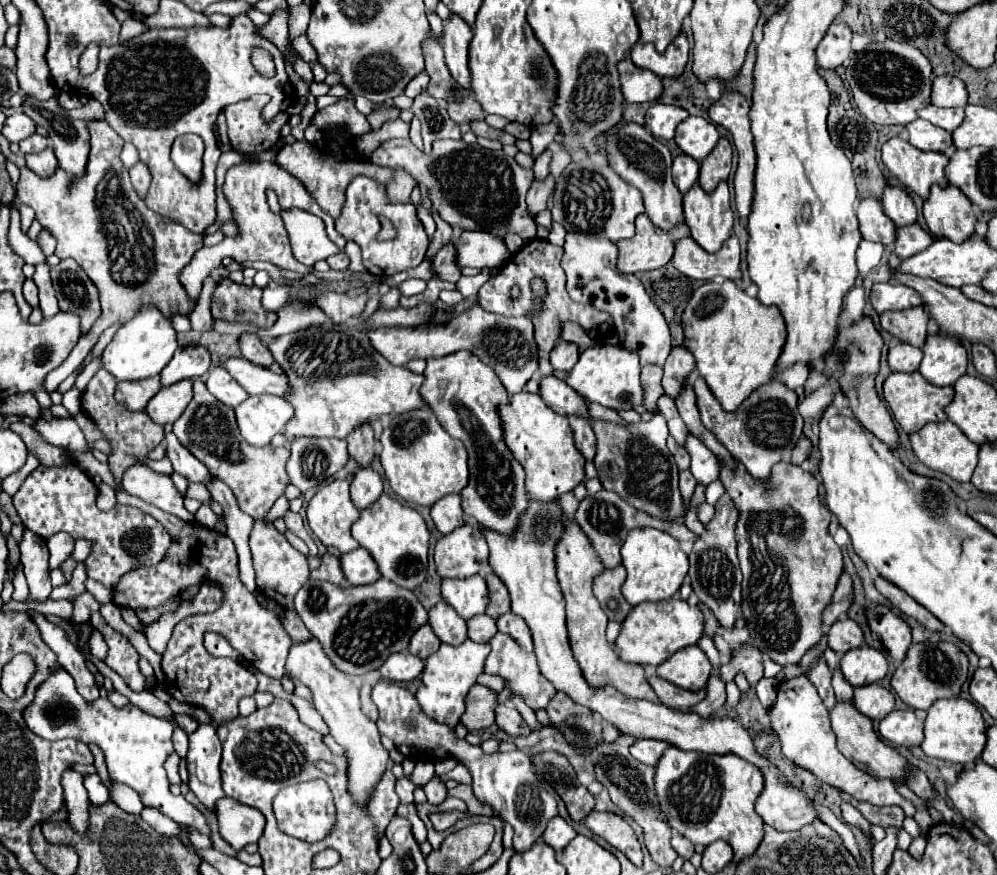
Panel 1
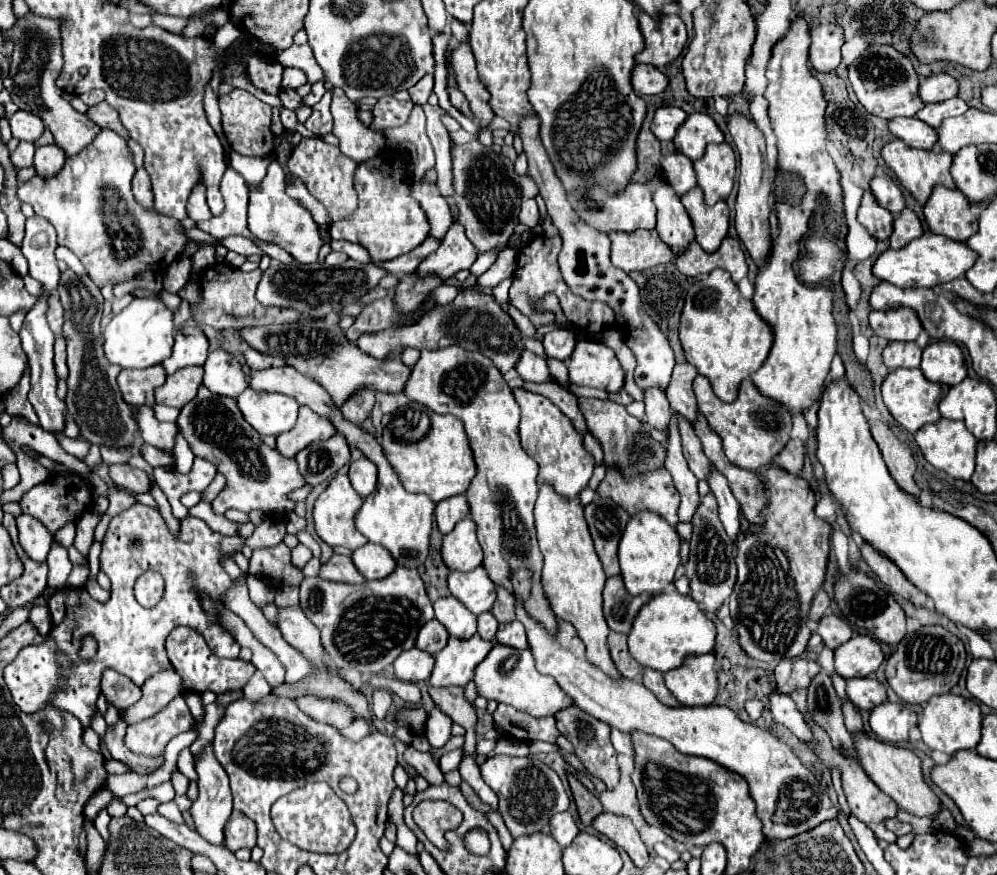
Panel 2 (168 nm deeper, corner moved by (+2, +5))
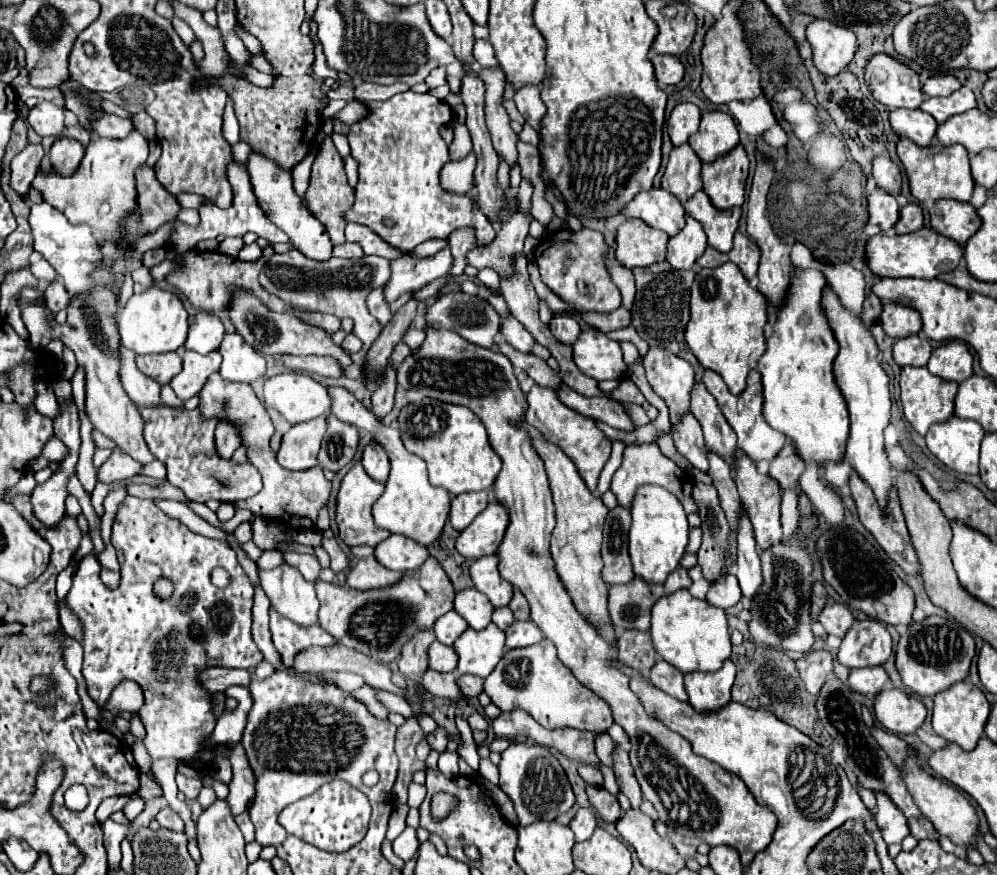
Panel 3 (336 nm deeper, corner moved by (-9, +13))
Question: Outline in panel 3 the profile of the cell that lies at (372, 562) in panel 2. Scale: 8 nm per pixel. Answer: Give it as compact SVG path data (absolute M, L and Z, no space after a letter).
M390 535L388 541L382 541L376 547L374 555L384 567L392 571L418 569L430 557L426 545L420 545L404 535Z

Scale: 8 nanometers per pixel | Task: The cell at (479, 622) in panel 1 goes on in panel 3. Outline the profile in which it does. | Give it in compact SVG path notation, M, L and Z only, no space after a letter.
M498 607L498 609L494 611L494 615L492 615L492 621L494 621L502 631L506 631L506 629L514 623L514 615L512 615L510 607Z

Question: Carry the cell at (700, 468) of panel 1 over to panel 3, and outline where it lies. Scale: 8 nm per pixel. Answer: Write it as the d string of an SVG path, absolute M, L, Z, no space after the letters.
M742 511L736 541L738 541L738 571L736 571L736 577L740 581L742 595L752 601L754 599L752 595L758 593L758 589L762 585L762 567L760 567L756 541L752 537L752 525L748 523L748 517L746 517L744 511Z

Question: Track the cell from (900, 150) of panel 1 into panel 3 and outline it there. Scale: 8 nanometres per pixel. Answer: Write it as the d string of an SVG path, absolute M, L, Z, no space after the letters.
M908 139L898 141L898 157L904 165L904 171L910 181L910 193L914 199L922 203L934 203L938 199L956 199L956 201L970 201L974 191L974 179L970 175L968 151L962 145L930 145L918 147Z

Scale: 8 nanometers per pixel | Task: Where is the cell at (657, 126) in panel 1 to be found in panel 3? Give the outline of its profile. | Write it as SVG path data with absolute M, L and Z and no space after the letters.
M680 103L674 107L668 119L668 135L674 147L680 147L688 141L690 135L698 131L700 123L700 109L694 103Z

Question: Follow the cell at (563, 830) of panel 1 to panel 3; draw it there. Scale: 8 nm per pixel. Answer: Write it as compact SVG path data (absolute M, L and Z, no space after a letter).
M580 809L576 813L576 817L570 823L570 829L576 835L576 841L586 841L588 837L592 837L594 829L596 829L596 817L590 809Z

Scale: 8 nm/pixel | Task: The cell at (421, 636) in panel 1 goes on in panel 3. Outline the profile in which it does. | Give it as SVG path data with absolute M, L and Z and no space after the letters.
M448 611L446 615L442 615L436 623L434 623L434 631L436 631L436 639L444 645L452 645L464 631L468 629L468 623L456 613L456 611Z

